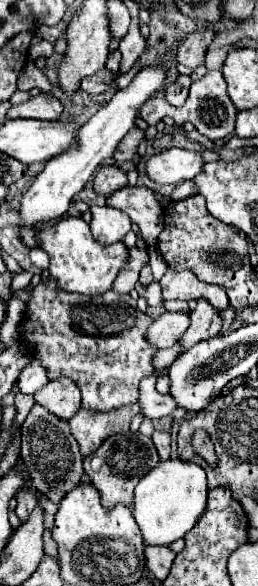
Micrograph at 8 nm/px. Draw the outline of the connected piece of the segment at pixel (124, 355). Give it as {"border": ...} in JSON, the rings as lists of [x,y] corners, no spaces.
{"border":[[[47,278],[39,282],[27,302],[27,310],[17,330],[21,334],[21,342],[33,348],[33,356],[47,368],[47,378],[71,378],[81,390],[81,408],[95,412],[109,412],[121,408],[125,404],[137,402],[137,386],[145,376],[153,374],[151,358],[155,356],[155,348],[145,342],[145,332],[151,326],[151,318],[137,308],[137,300],[129,294],[105,292],[101,296],[79,296],[59,288],[55,278]]]}

